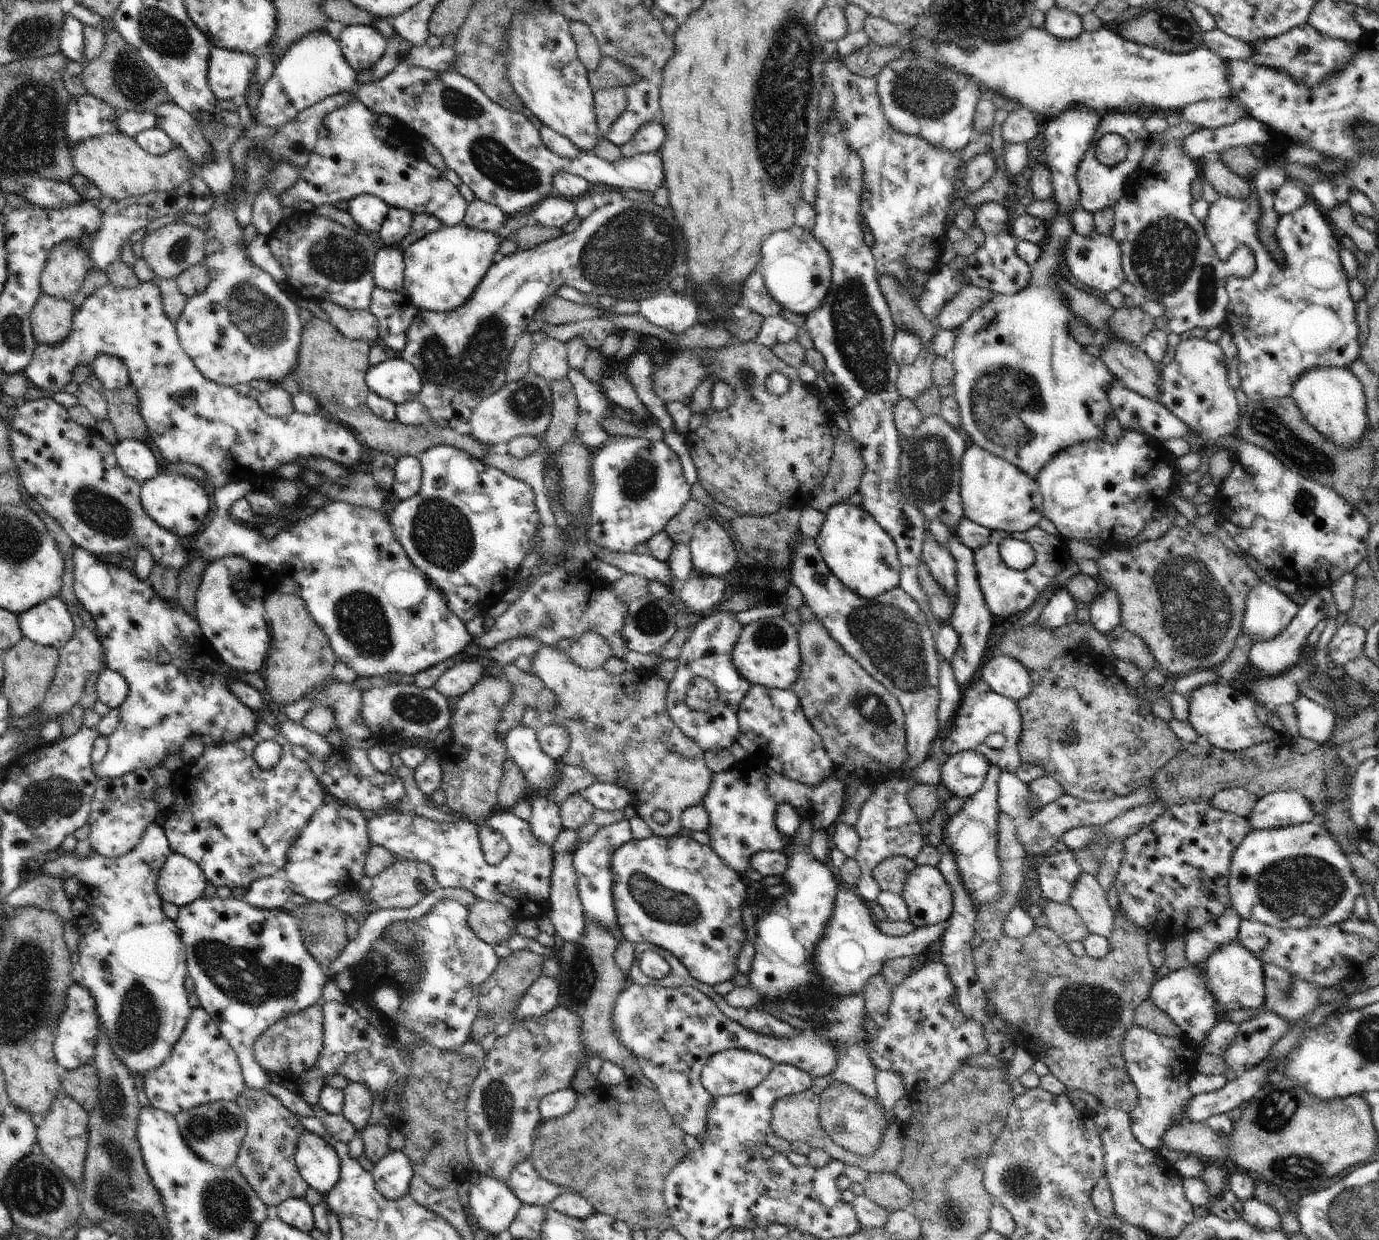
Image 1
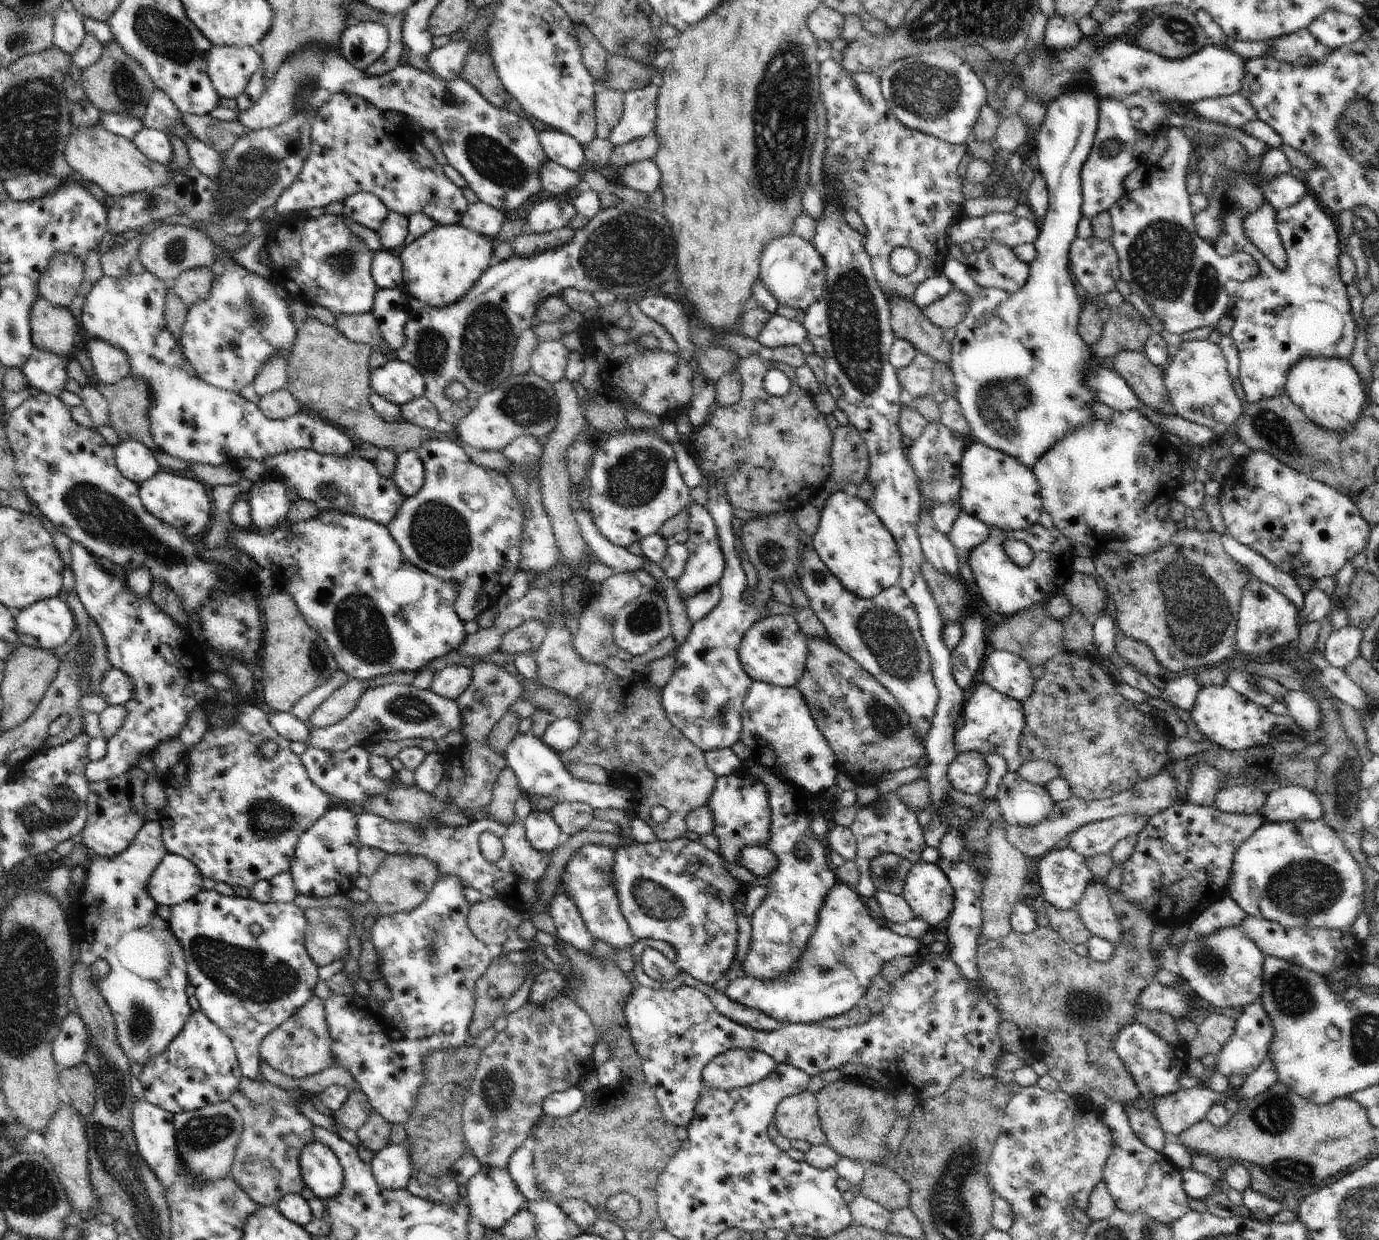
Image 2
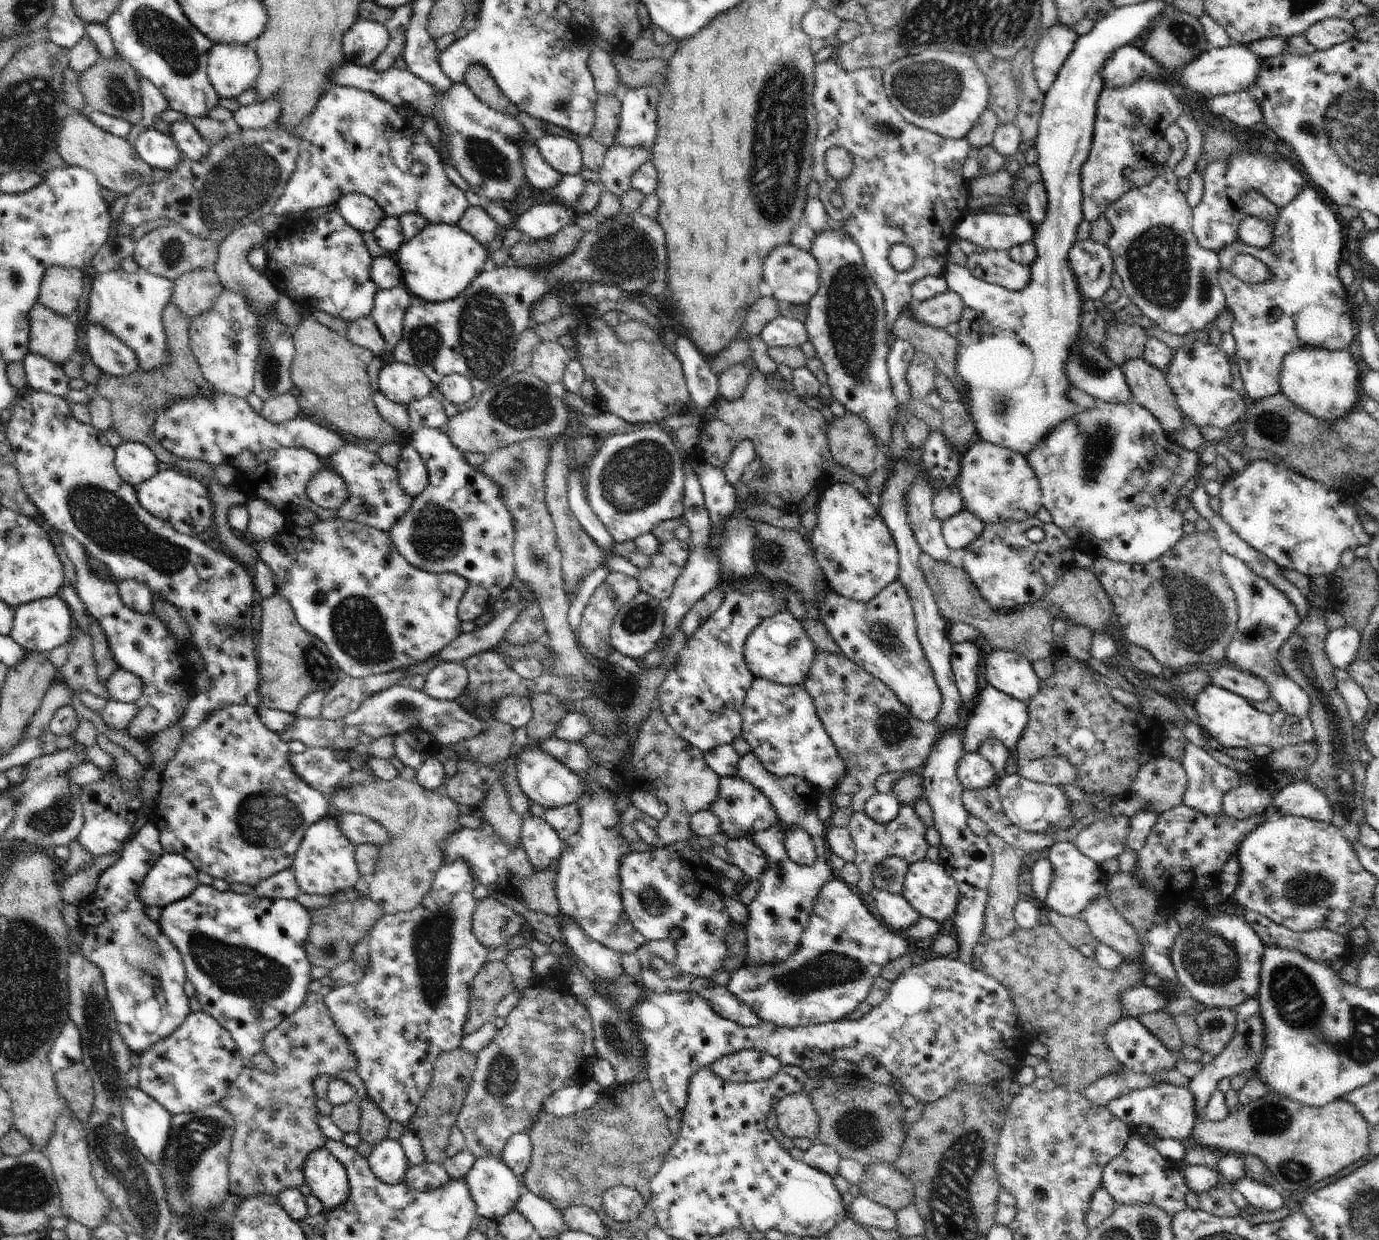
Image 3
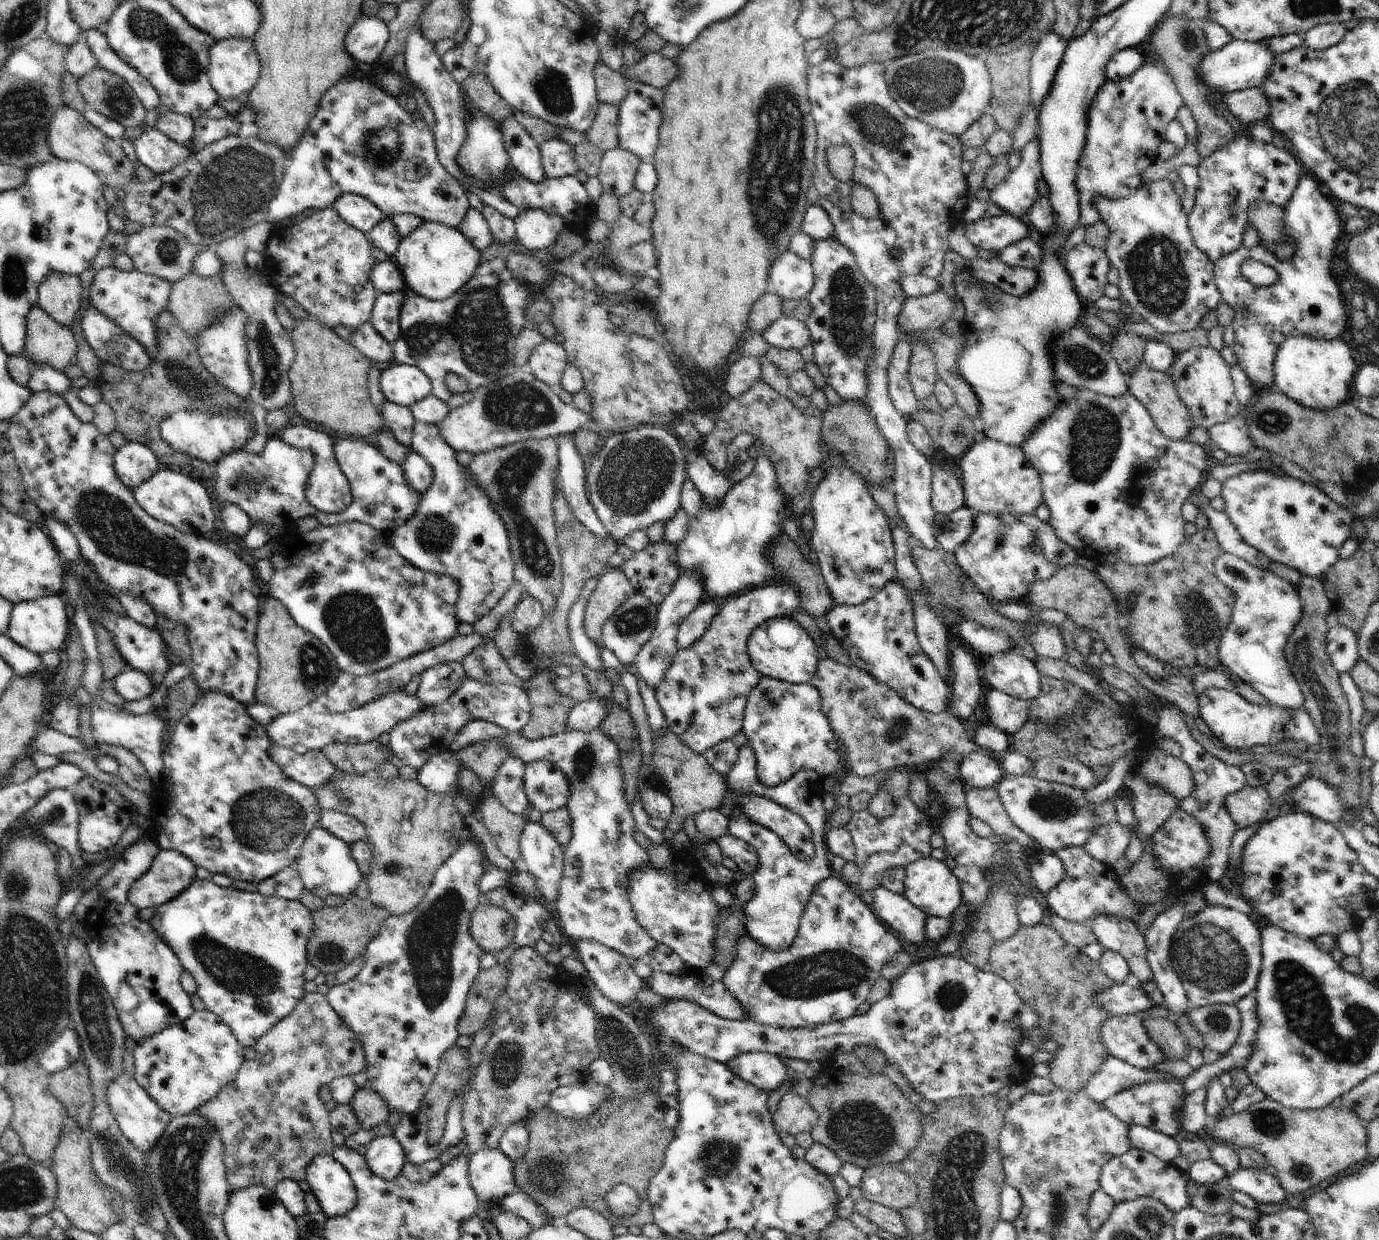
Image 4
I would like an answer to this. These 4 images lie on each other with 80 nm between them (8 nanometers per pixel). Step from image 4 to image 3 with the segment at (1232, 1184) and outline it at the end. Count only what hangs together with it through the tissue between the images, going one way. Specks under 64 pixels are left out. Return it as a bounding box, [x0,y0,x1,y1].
[1229,1176,1285,1212]

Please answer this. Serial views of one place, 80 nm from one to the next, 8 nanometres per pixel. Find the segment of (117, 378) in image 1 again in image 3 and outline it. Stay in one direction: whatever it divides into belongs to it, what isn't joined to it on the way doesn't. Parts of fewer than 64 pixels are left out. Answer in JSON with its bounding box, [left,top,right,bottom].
[87,326,137,377]

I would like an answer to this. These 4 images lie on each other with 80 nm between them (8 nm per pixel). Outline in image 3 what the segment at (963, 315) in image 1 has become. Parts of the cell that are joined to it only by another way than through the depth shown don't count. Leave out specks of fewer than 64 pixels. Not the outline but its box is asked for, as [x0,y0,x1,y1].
[910,290,964,329]

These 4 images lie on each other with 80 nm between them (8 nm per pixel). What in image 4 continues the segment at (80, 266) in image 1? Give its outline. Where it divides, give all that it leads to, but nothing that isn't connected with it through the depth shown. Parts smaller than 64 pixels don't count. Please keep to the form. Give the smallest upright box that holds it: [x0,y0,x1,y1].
[37,271,80,326]

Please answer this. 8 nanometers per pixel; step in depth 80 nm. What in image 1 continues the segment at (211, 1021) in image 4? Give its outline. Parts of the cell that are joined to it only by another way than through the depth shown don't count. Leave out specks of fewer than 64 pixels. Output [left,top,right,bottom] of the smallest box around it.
[144,1007,247,1116]

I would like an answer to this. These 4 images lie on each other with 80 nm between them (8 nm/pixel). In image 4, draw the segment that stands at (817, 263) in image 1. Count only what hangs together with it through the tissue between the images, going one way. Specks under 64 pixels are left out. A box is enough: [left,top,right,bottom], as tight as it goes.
[766,248,815,300]

